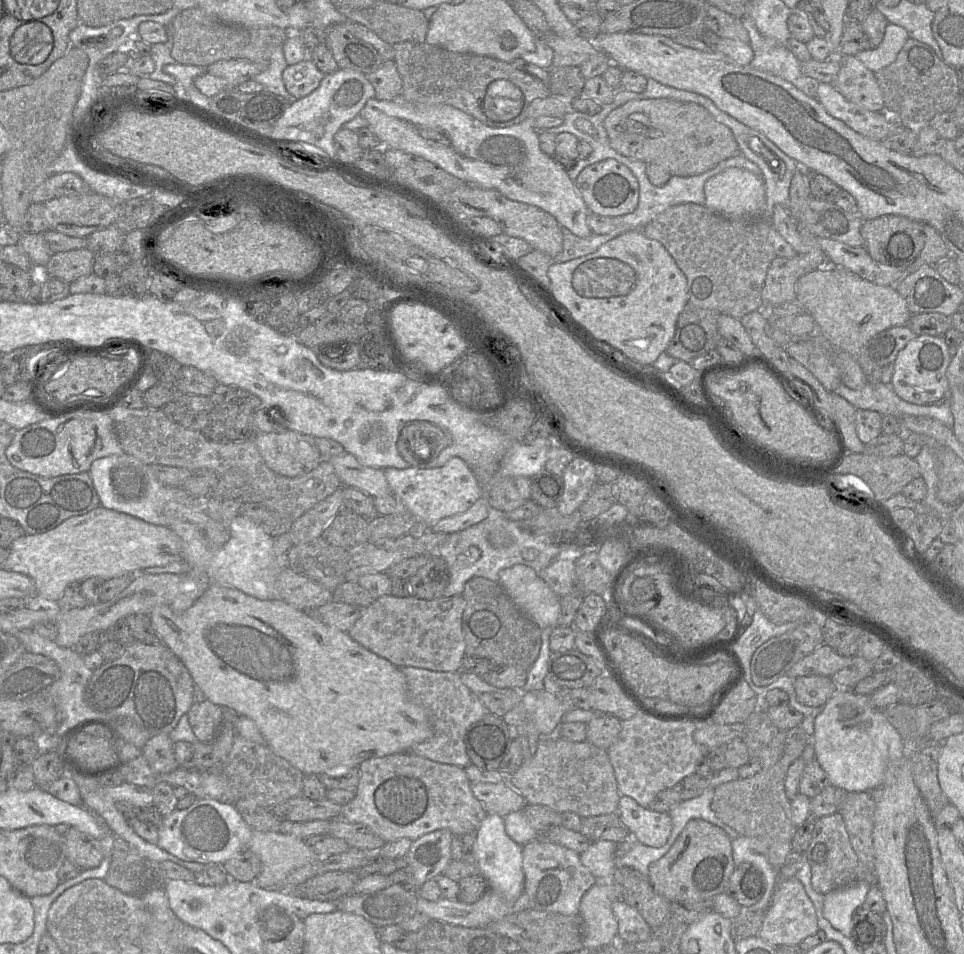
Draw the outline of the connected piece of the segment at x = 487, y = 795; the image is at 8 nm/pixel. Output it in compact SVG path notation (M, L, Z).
M508 782L471 783L471 791L487 813L505 817L511 812L520 811L526 801Z

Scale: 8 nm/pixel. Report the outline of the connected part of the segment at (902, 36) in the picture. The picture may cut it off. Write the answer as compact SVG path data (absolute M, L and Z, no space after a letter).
M888 23L880 45L871 50L860 51L855 57L869 70L877 72L895 61L909 38L907 31L903 27Z

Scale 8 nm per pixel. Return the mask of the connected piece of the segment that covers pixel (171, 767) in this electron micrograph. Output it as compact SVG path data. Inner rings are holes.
M167 734L151 737L141 751L156 775L169 774L179 767L174 754L174 743Z

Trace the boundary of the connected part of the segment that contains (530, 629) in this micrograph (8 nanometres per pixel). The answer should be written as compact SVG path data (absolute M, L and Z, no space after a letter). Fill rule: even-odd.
M473 577L465 584L462 596L465 609L462 614L462 631L465 641L465 655L488 659L495 666L511 665L527 670L539 655L541 629L511 600L499 582L483 577Z

